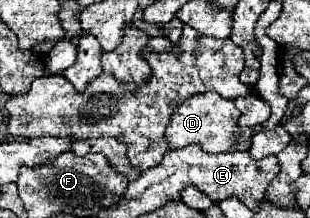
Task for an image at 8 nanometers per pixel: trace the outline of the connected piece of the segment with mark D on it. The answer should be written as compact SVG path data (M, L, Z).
M216 92L194 94L186 98L180 106L176 106L176 110L170 116L170 124L164 132L168 150L198 144L204 152L230 152L236 146L238 118L240 118L240 110L236 108L234 100L226 100Z

